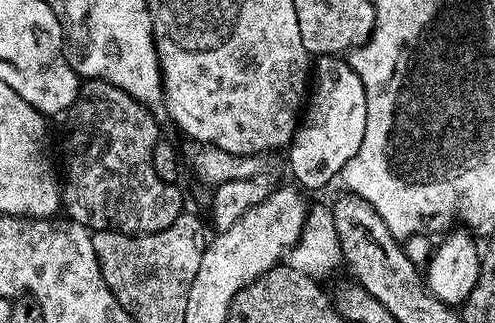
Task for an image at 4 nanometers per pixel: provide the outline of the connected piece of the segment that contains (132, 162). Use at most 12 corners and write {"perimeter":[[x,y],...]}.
{"perimeter":[[88,79],[65,113],[61,207],[92,233],[184,214],[154,114]]}

